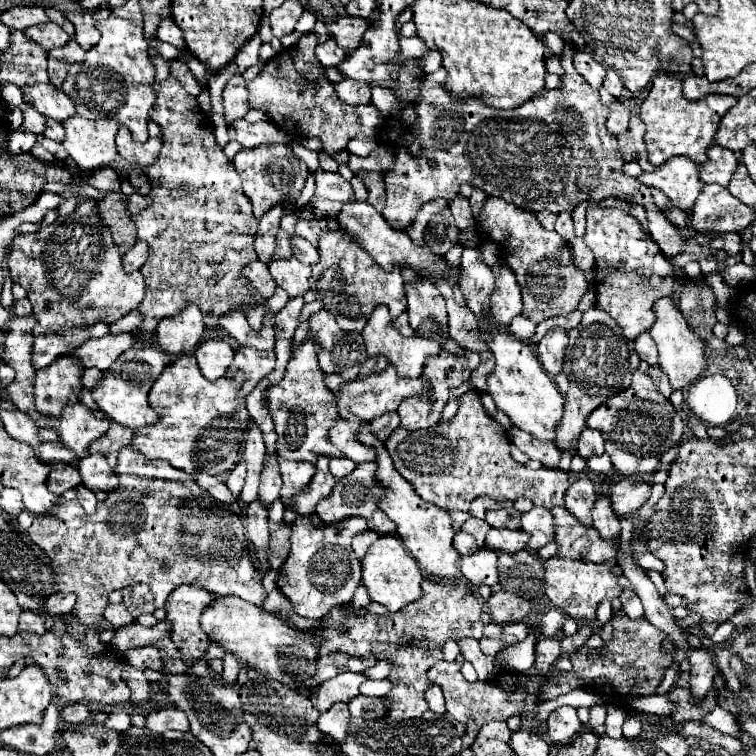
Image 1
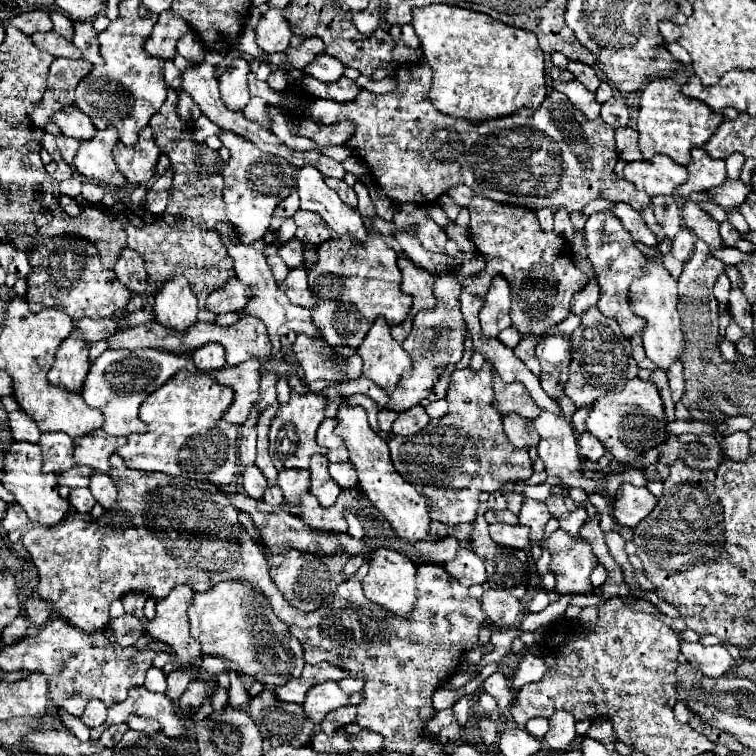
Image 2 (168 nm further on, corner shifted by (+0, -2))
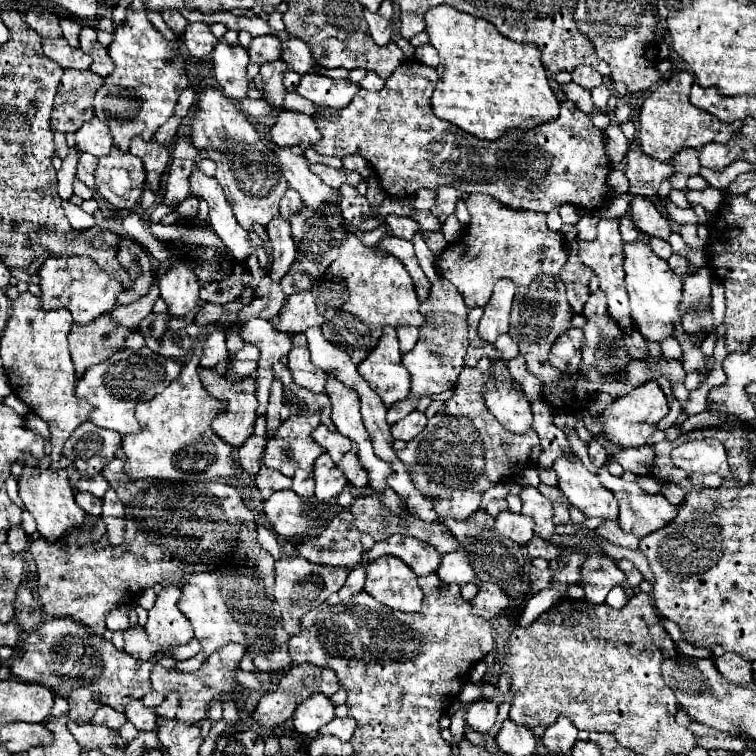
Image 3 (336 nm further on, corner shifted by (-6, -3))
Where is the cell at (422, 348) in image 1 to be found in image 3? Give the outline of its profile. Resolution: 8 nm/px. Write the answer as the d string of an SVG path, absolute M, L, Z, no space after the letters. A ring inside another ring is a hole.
M384 328L378 346L366 356L366 360L358 364L358 372L362 378L370 380L370 386L374 386L374 390L378 390L378 396L386 408L408 396L410 374L402 364L396 328Z

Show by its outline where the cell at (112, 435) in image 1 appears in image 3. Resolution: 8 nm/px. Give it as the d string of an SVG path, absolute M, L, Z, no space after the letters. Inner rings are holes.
M84 422L64 444L64 456L72 458L82 476L96 476L122 446L122 434Z

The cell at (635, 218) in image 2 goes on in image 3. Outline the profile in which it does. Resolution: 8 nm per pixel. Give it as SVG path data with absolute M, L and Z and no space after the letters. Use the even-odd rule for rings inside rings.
M646 236L646 238L648 238L648 244L650 244L650 248L652 248L652 252L654 252L656 256L660 256L660 258L664 258L664 260L668 260L668 258L672 256L672 246L670 246L666 240L654 238L654 236Z

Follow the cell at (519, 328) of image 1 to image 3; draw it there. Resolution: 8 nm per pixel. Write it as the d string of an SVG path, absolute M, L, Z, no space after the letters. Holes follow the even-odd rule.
M502 334L502 336L494 342L494 346L502 352L502 358L504 358L504 360L512 360L514 356L518 356L518 342L516 342L510 334Z

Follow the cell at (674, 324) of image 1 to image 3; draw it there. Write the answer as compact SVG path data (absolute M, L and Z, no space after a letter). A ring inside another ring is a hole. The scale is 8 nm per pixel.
M644 240L634 244L624 244L624 270L626 270L626 290L630 296L630 310L636 328L648 342L662 342L674 336L674 322L680 320L680 302L682 302L682 278L672 272L666 260L658 258Z

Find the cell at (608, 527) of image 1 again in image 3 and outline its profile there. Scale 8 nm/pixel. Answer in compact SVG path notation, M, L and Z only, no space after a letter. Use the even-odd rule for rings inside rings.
M726 652L720 658L714 658L714 664L718 668L718 672L734 684L750 684L752 682L752 668L746 660L742 660L738 654L734 652Z

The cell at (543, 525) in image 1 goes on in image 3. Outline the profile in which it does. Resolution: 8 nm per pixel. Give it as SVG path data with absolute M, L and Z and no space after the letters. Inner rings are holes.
M526 486L520 492L520 498L522 498L522 514L534 518L534 522L536 522L536 526L534 526L536 536L550 540L554 536L554 522L552 522L554 506L552 506L552 502L544 494L540 494L540 490L536 490L532 486Z

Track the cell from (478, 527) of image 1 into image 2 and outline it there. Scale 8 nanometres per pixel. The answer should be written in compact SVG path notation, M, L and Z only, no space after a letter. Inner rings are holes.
M432 523L432 533L440 533L440 537L456 537L462 545L470 545L470 531L472 525L462 523L462 525L442 525L442 523Z

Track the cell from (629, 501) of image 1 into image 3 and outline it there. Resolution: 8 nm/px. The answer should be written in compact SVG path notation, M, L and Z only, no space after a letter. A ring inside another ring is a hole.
M600 472L600 482L618 498L618 524L624 532L644 538L646 534L674 520L676 506L670 504L662 494L648 494L636 482L626 482L610 472Z

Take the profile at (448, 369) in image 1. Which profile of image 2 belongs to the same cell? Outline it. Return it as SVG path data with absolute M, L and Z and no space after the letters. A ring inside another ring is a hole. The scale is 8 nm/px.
M416 405L398 415L398 419L392 425L392 433L394 435L414 435L426 425L428 425L428 413L424 411L422 405Z

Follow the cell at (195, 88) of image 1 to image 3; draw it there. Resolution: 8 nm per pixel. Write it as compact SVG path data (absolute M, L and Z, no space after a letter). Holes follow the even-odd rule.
M308 164L308 166L314 174L318 174L326 184L330 184L334 188L340 188L340 184L344 184L344 182L350 186L358 186L358 182L362 180L358 172L352 172L346 168L330 168L324 164Z

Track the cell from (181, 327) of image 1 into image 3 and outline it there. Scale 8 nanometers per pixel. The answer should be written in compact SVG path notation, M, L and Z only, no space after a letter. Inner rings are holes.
M174 262L160 278L158 288L168 304L168 314L174 318L184 318L200 302L198 278L184 262Z

